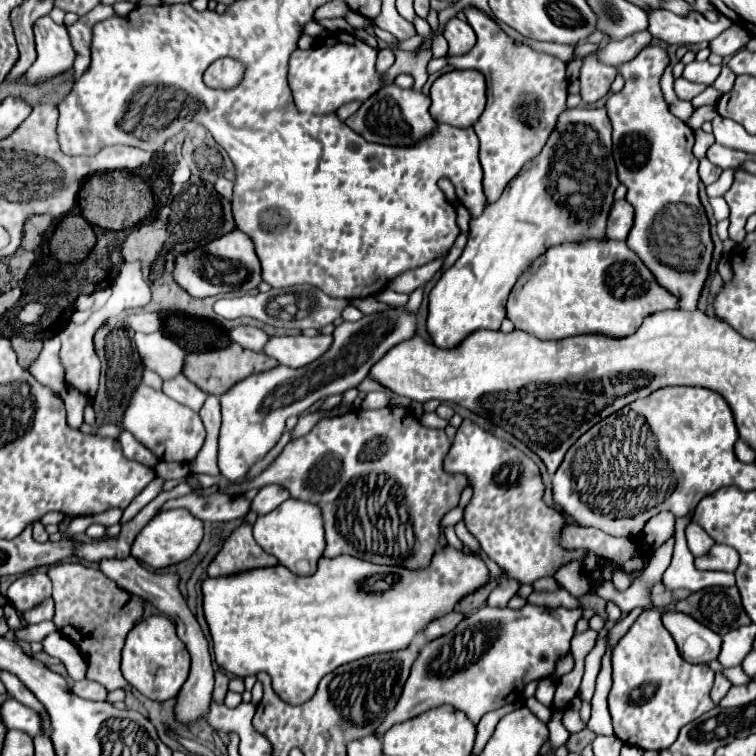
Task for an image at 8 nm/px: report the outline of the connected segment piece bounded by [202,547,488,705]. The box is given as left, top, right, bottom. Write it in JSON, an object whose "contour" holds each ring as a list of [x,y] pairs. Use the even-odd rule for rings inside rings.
{"contour":[[[452,547],[438,551],[432,557],[430,567],[424,571],[374,565],[350,555],[338,555],[336,559],[320,557],[318,571],[310,577],[298,577],[284,565],[206,577],[202,581],[202,609],[210,627],[216,663],[224,671],[228,669],[228,673],[236,677],[248,677],[266,671],[272,677],[272,687],[280,699],[290,705],[300,705],[316,693],[320,679],[336,667],[360,657],[408,647],[418,631],[422,631],[432,619],[452,611],[464,595],[484,585],[486,579],[488,569],[478,555],[464,555]],[[376,581],[386,581],[390,585],[388,589],[380,591]]]}

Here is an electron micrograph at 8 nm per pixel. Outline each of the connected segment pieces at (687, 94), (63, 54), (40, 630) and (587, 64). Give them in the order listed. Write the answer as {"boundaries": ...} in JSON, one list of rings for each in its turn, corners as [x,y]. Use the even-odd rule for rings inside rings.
{"boundaries":[[[[682,77],[674,81],[674,91],[676,91],[678,99],[682,99],[682,101],[690,101],[690,99],[692,99],[692,97],[696,97],[698,93],[702,93],[704,89],[706,89],[706,85],[690,83],[690,81],[682,79]]],[[[48,15],[34,23],[34,39],[38,59],[22,77],[26,83],[40,83],[58,73],[64,73],[74,63],[74,51],[64,25],[56,25]]],[[[44,621],[44,623],[38,623],[38,625],[26,625],[24,629],[16,631],[16,637],[18,639],[24,639],[24,641],[42,641],[44,635],[56,631],[54,623],[52,621]]],[[[588,55],[584,59],[582,71],[580,71],[580,95],[584,103],[596,103],[602,99],[616,77],[616,69],[610,65],[600,63],[594,55]]]]}

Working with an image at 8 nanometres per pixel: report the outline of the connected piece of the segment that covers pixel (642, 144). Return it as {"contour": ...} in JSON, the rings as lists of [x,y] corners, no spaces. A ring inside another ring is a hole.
{"contour":[[[648,45],[642,53],[638,53],[636,59],[620,67],[626,85],[620,93],[610,95],[606,109],[614,127],[612,137],[618,179],[628,187],[626,201],[636,209],[634,227],[626,243],[656,275],[660,285],[680,299],[680,307],[692,311],[696,309],[708,273],[712,241],[708,239],[708,221],[698,201],[700,177],[698,159],[692,155],[694,131],[670,113],[660,89],[660,77],[668,65],[670,59],[666,51],[658,45]],[[648,235],[656,253],[648,241]],[[678,253],[680,257],[674,257]],[[656,255],[660,255],[666,263],[662,263]]]}

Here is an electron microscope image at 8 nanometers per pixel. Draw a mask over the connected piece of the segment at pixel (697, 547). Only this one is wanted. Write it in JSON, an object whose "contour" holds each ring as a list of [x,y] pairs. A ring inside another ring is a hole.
{"contour":[[[688,523],[686,541],[688,541],[688,549],[692,551],[692,555],[702,555],[714,545],[714,541],[706,535],[706,531],[700,529],[696,523]]]}

